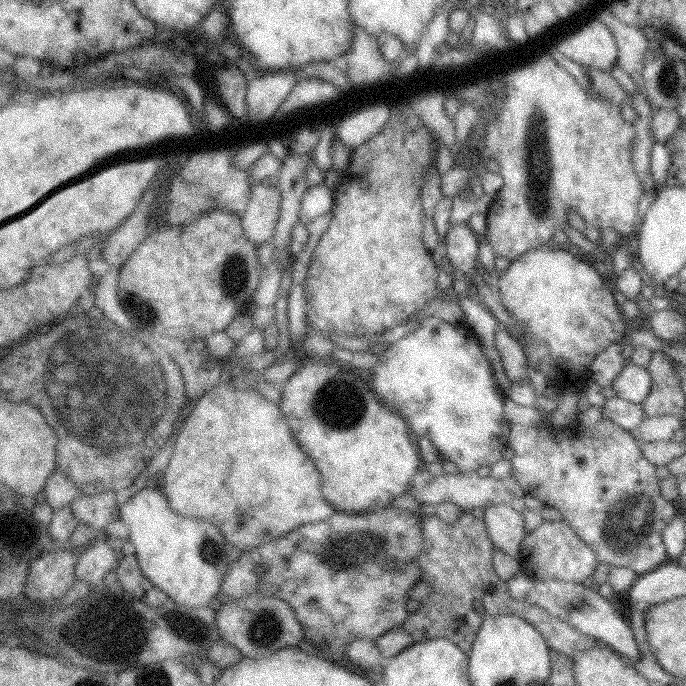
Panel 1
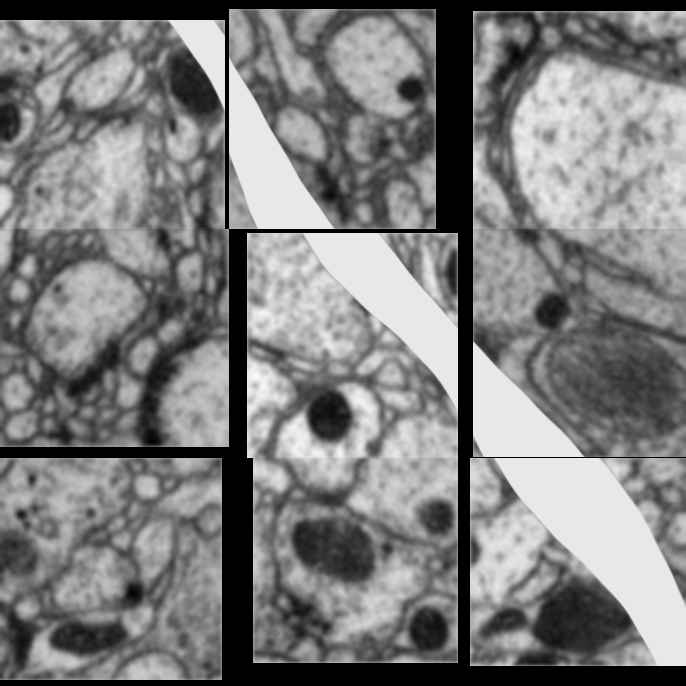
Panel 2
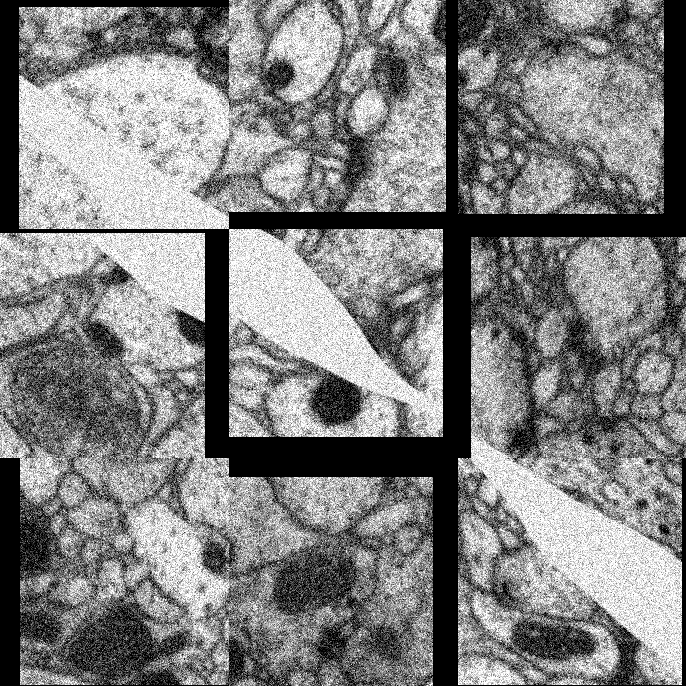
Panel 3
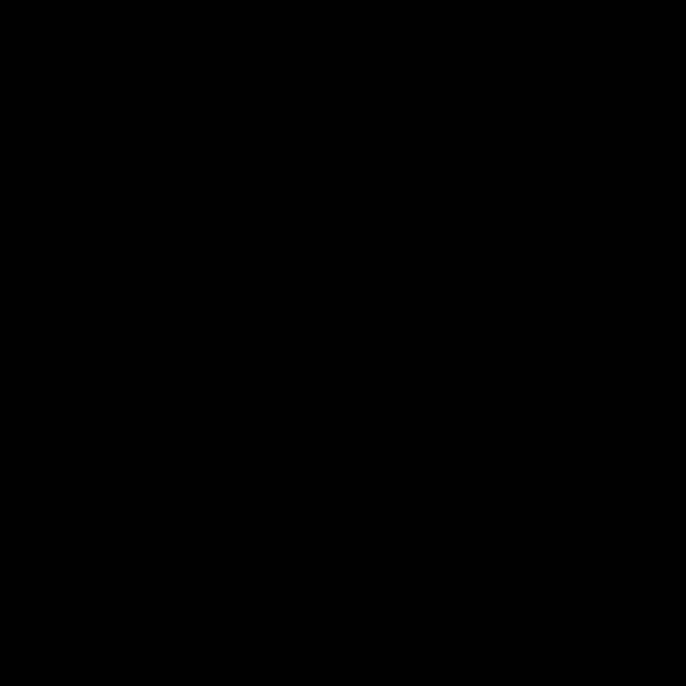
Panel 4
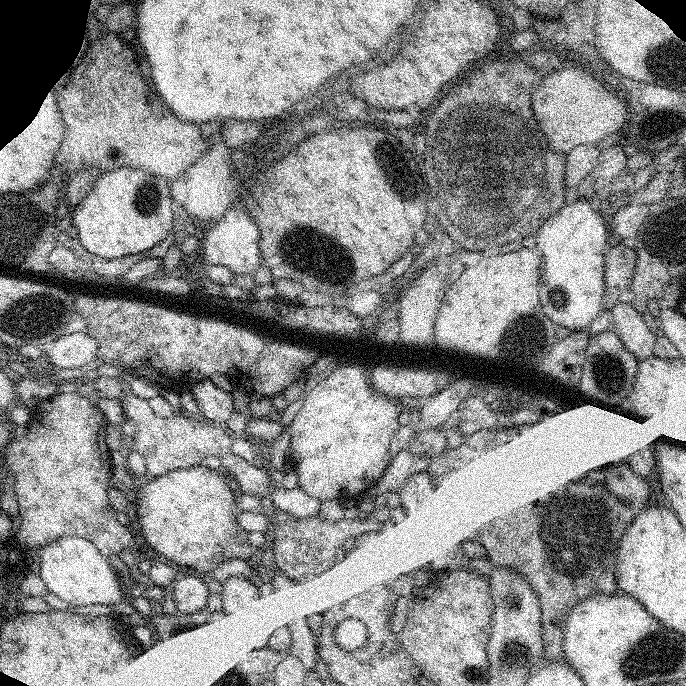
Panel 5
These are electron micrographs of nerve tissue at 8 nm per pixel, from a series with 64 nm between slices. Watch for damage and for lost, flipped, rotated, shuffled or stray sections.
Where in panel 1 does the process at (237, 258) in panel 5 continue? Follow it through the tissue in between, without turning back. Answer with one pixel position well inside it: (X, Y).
(260, 222)

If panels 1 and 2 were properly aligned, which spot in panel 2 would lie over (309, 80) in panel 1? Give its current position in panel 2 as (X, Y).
(381, 20)

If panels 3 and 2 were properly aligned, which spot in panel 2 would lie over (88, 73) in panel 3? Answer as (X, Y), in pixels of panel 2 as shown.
(624, 71)

